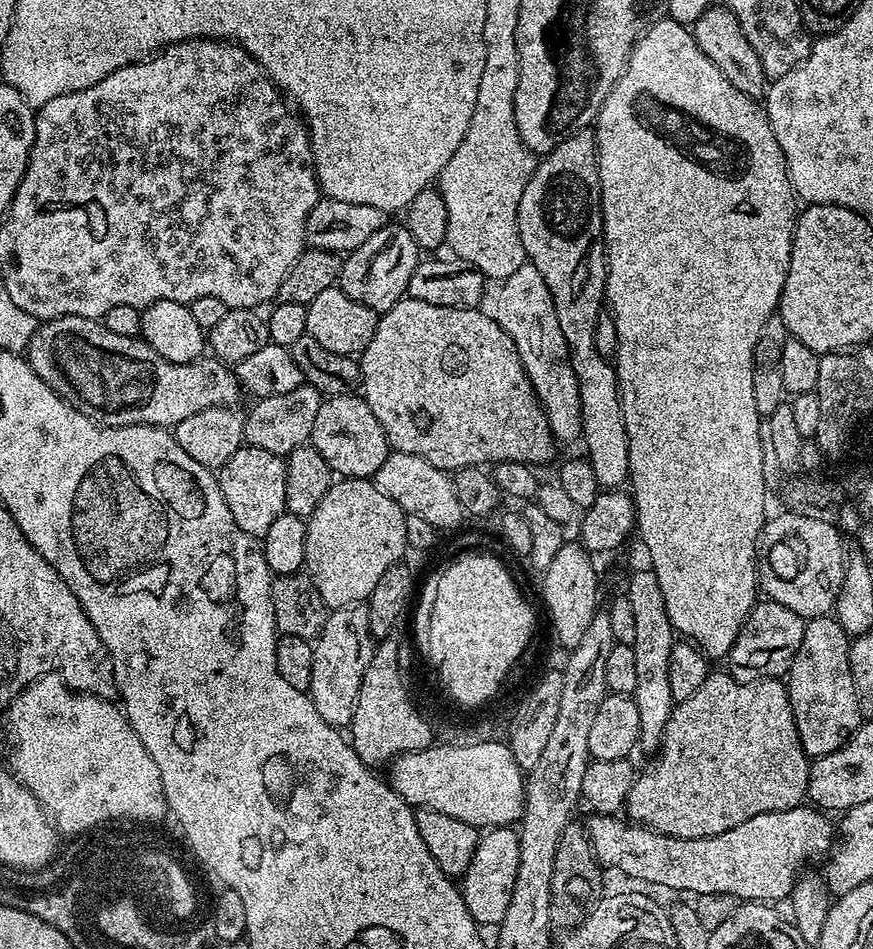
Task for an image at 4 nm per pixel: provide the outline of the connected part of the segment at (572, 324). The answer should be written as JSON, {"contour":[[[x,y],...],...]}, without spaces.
{"contour":[[[591,127],[570,134],[554,150],[543,153],[537,163],[530,182],[526,182],[526,190],[522,190],[522,202],[518,202],[518,234],[522,238],[522,246],[527,263],[542,274],[546,282],[546,290],[550,290],[550,298],[554,298],[554,310],[558,314],[558,326],[562,326],[562,334],[566,338],[568,360],[572,363],[574,374],[578,378],[578,394],[580,395],[580,413],[582,422],[582,445],[586,451],[586,459],[594,470],[594,478],[598,478],[601,489],[616,490],[620,483],[628,480],[628,435],[626,422],[620,405],[620,387],[616,381],[616,370],[613,361],[607,356],[598,354],[598,346],[594,346],[594,326],[598,322],[598,314],[605,307],[604,287],[608,277],[608,257],[604,255],[604,223],[600,209],[600,175],[596,161],[596,133]]]}

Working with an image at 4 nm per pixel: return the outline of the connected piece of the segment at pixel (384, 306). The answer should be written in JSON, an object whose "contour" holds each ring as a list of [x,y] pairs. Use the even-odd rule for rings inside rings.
{"contour":[[[385,223],[378,234],[366,238],[358,250],[347,253],[340,265],[338,287],[354,302],[370,306],[378,314],[389,312],[399,300],[405,299],[410,286],[410,274],[420,265],[422,250],[414,242],[414,234],[403,223]]]}

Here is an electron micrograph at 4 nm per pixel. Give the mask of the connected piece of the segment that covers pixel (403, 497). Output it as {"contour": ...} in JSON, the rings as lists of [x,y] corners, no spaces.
{"contour":[[[395,450],[389,451],[386,462],[378,466],[374,483],[376,488],[382,490],[382,494],[393,500],[405,514],[418,514],[418,518],[426,518],[426,522],[430,522],[437,530],[456,527],[459,529],[460,519],[465,519],[466,513],[452,485],[452,476],[443,468],[430,466],[426,458]]]}

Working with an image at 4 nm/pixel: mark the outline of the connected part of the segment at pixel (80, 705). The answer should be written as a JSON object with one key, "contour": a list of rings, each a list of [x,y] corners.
{"contour":[[[49,674],[39,676],[13,698],[6,719],[8,736],[12,739],[12,775],[32,791],[34,798],[44,800],[54,809],[61,827],[85,828],[110,814],[160,816],[164,791],[158,766],[154,766],[154,758],[150,758],[146,746],[142,746],[142,738],[134,734],[134,726],[130,726],[123,711],[111,699],[75,692],[60,675]]]}

